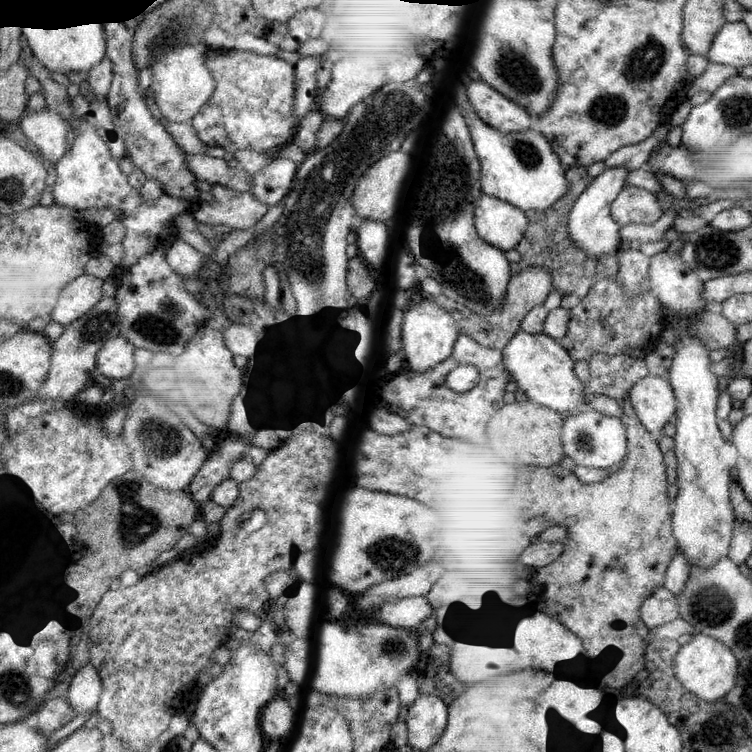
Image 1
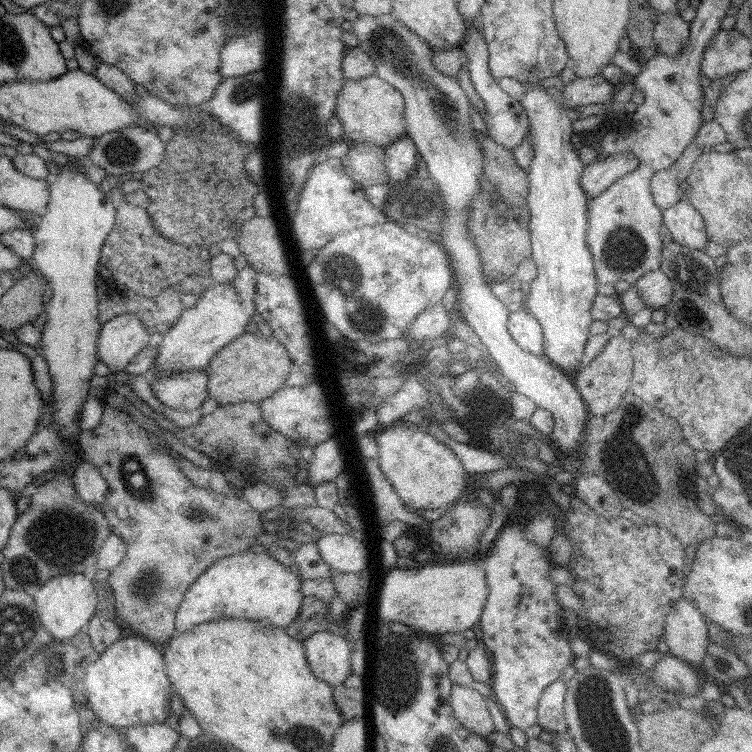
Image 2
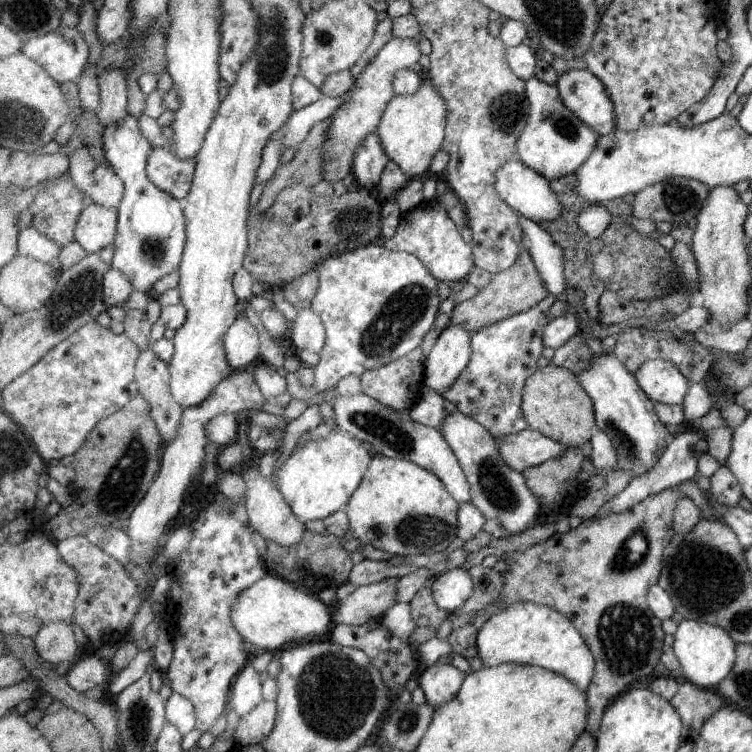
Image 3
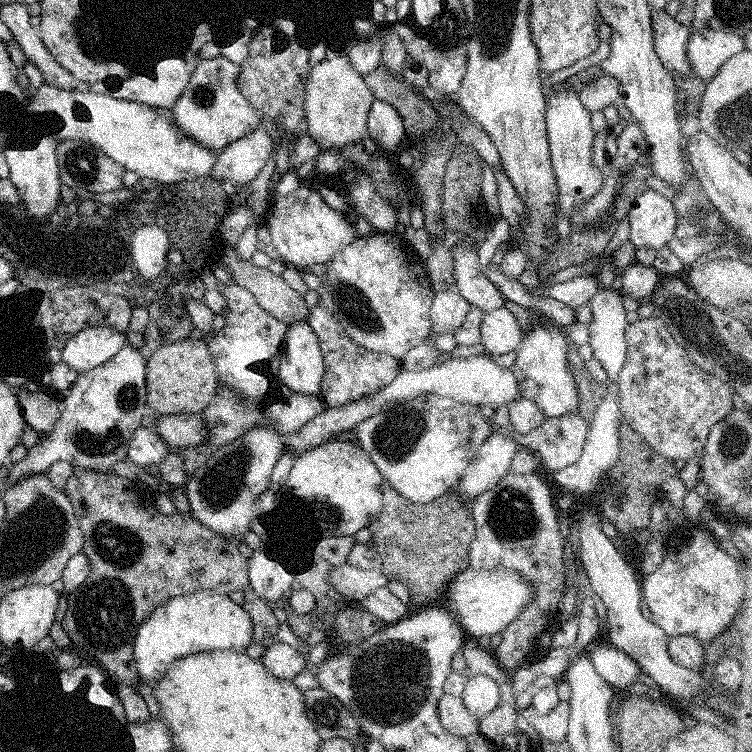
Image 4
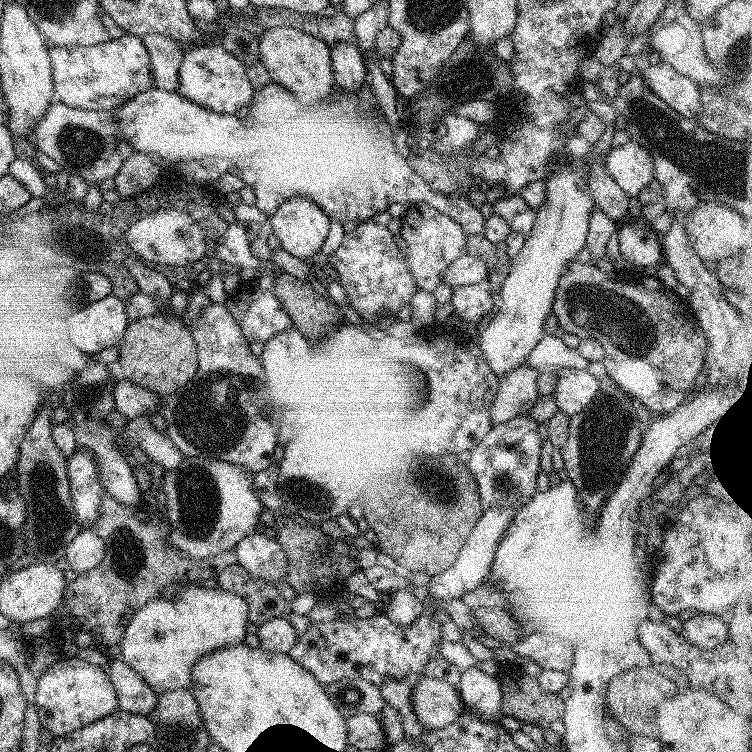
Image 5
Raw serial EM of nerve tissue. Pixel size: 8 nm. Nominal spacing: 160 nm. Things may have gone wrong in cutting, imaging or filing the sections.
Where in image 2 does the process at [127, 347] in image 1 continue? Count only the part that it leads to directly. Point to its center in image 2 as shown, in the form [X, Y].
[652, 288]

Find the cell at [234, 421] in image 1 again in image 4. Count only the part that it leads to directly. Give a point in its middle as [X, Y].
[499, 333]

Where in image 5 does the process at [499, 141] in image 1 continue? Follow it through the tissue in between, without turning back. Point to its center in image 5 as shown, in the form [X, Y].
[209, 77]

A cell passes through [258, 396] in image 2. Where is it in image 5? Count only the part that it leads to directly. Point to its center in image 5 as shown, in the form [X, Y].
[155, 352]

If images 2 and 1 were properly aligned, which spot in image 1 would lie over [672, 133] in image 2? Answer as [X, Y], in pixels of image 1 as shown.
[89, 197]

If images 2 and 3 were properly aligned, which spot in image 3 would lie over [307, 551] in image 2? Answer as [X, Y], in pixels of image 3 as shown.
[479, 589]

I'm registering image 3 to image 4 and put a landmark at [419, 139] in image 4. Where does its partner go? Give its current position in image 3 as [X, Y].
[335, 150]

